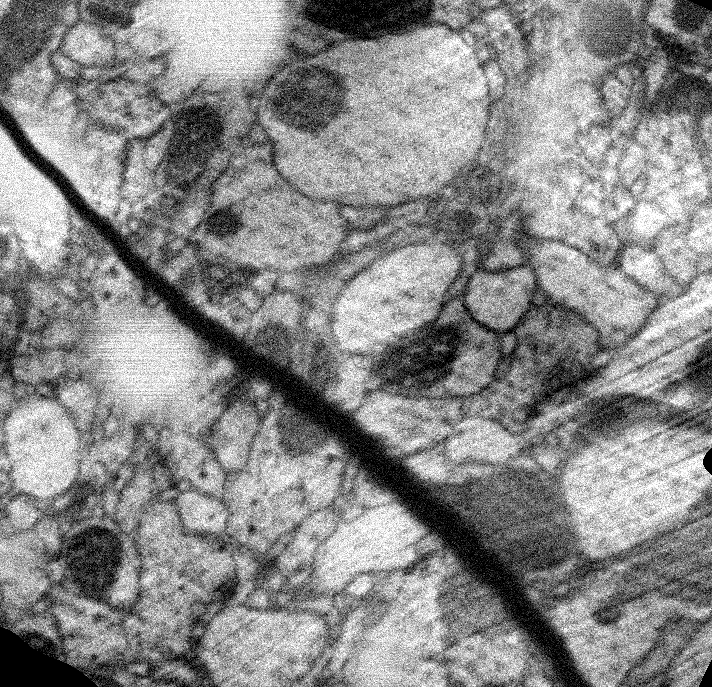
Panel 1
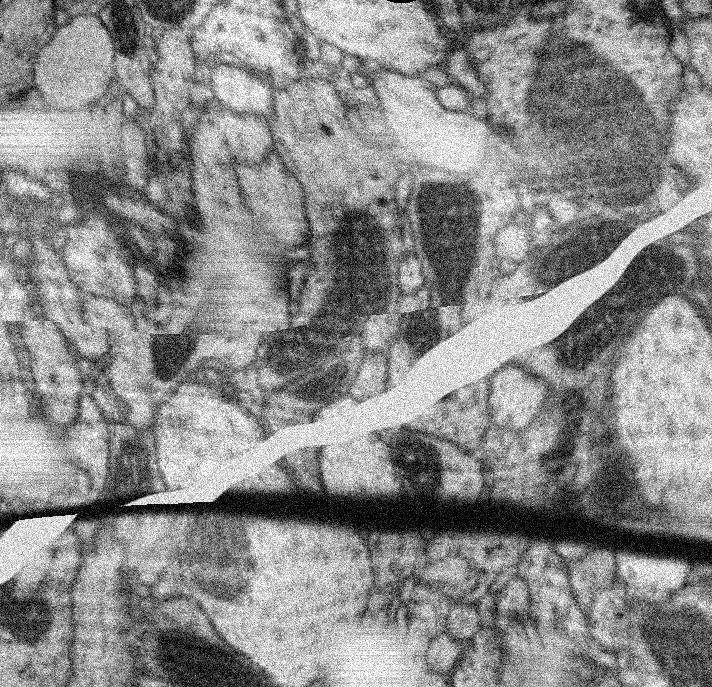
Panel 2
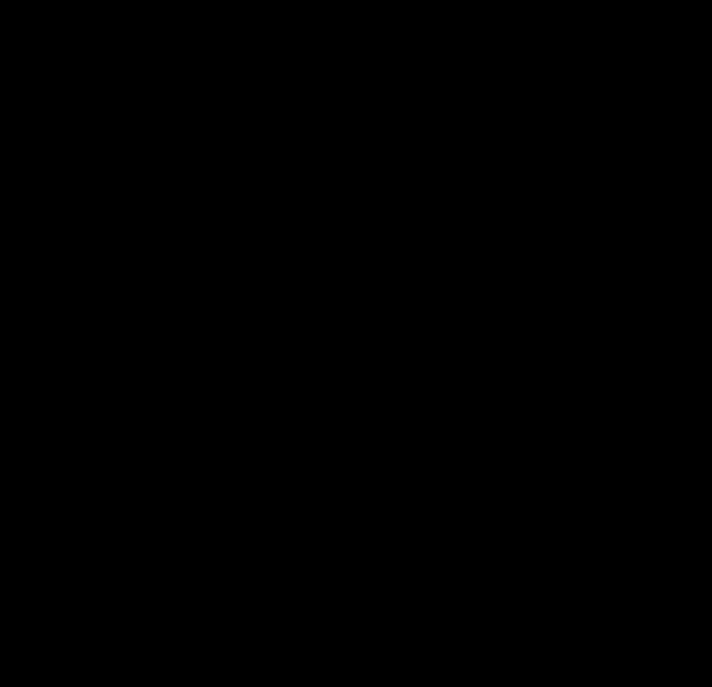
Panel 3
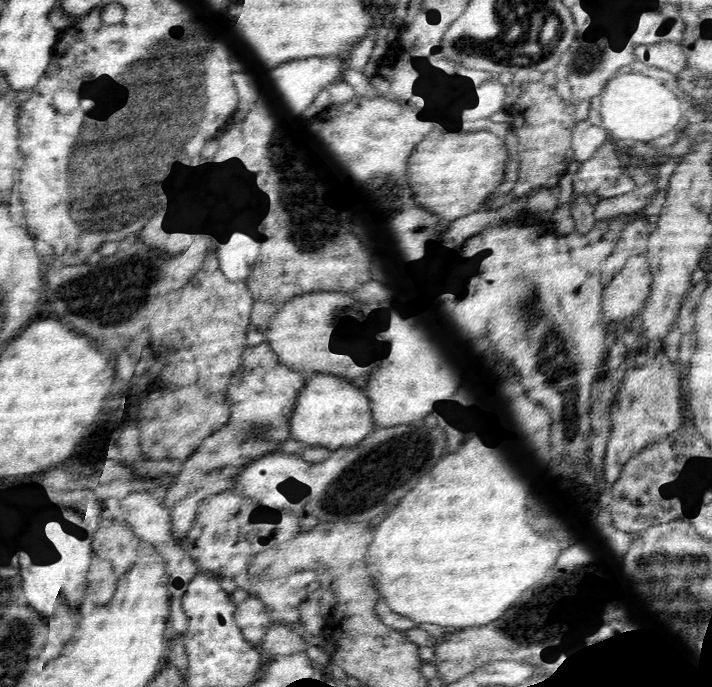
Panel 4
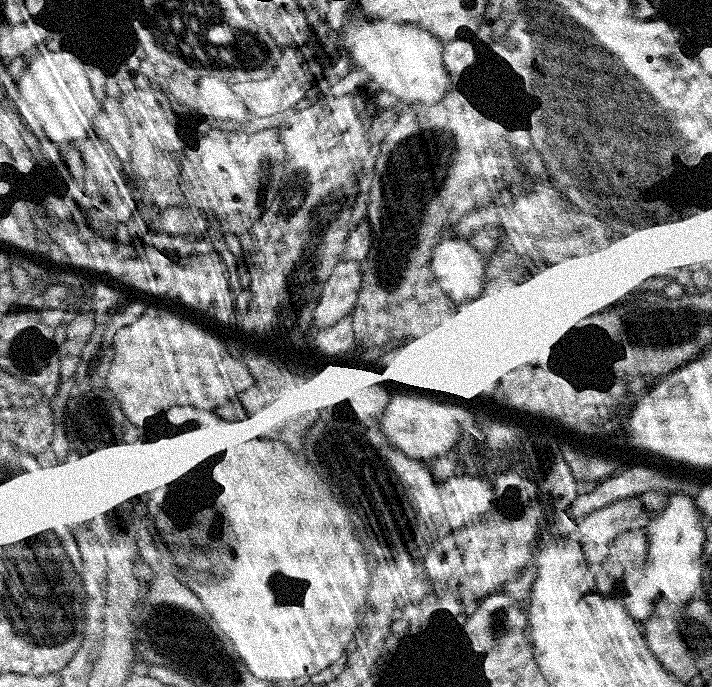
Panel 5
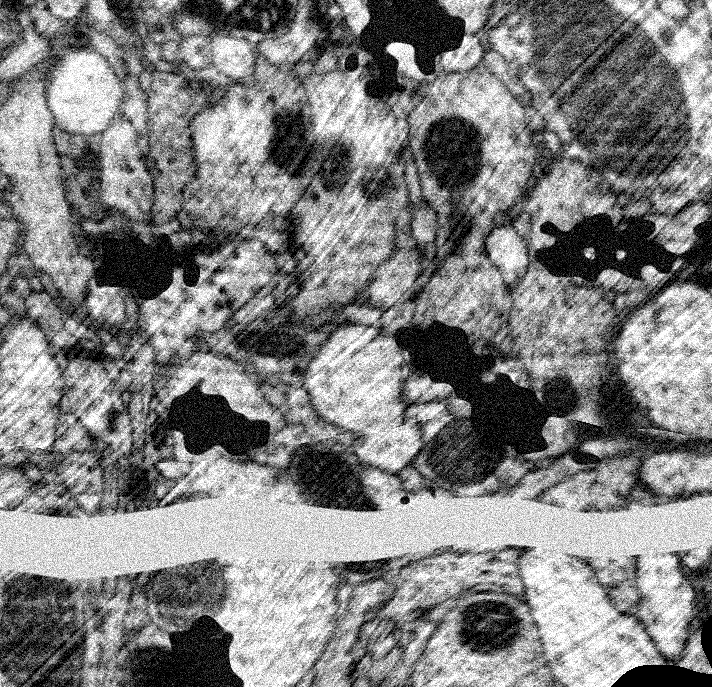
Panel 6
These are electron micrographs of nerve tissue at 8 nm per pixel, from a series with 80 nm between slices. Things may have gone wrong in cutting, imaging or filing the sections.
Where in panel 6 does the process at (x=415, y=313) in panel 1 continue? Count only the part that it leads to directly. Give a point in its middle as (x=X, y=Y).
(x=354, y=378)

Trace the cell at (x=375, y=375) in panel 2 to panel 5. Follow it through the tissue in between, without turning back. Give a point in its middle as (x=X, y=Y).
(x=339, y=337)

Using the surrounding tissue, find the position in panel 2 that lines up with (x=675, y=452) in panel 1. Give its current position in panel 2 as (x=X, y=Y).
(x=696, y=473)

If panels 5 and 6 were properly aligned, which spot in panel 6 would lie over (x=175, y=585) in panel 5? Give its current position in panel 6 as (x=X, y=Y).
(x=161, y=633)

